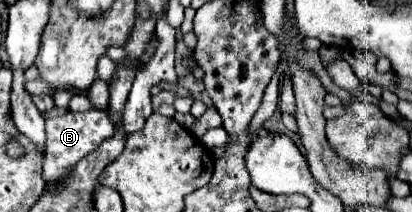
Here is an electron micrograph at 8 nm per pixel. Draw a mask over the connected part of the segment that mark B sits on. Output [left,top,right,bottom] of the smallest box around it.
[44,110,114,182]

